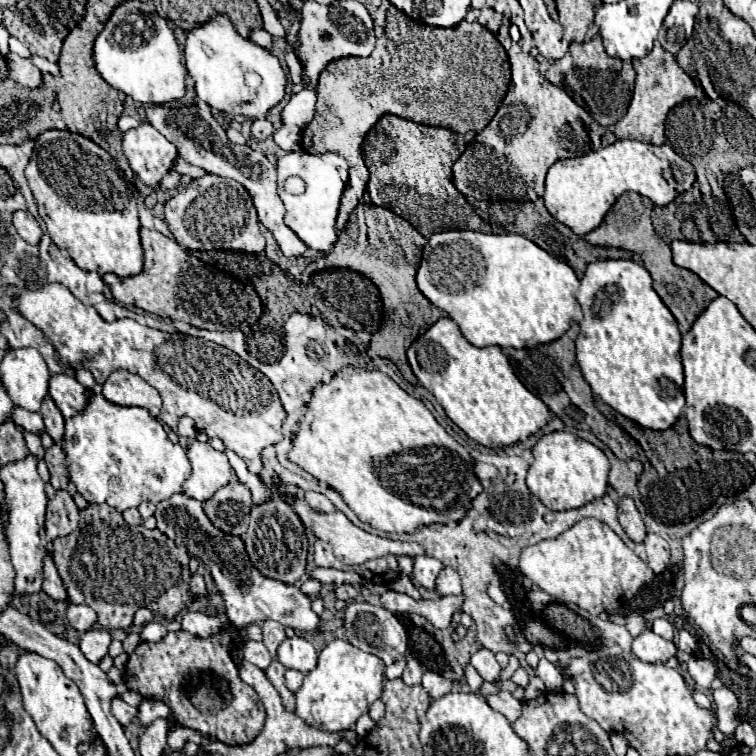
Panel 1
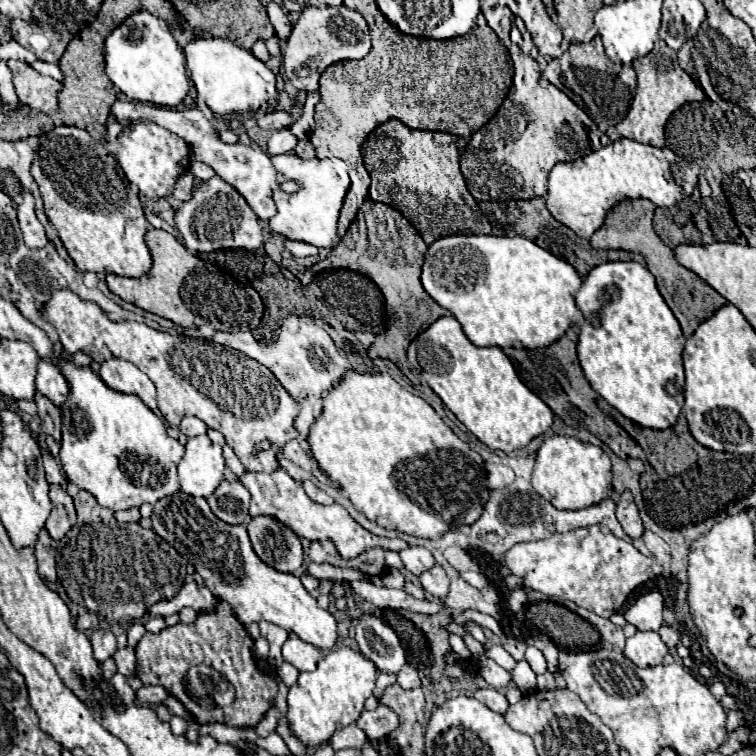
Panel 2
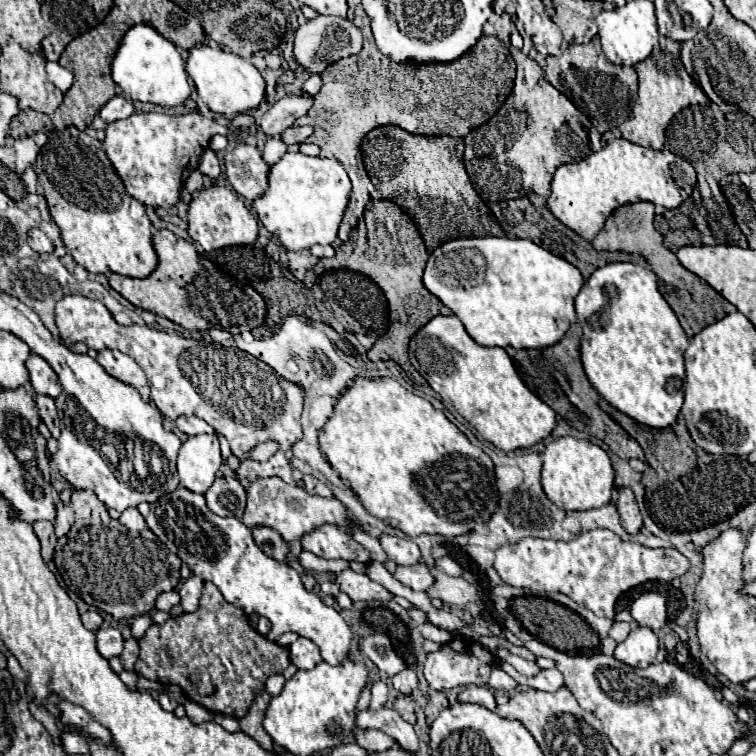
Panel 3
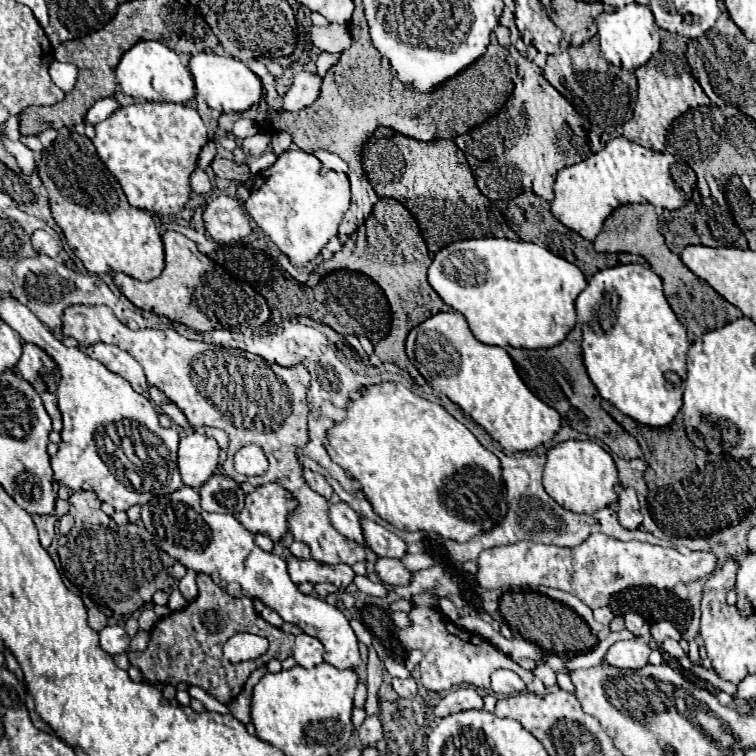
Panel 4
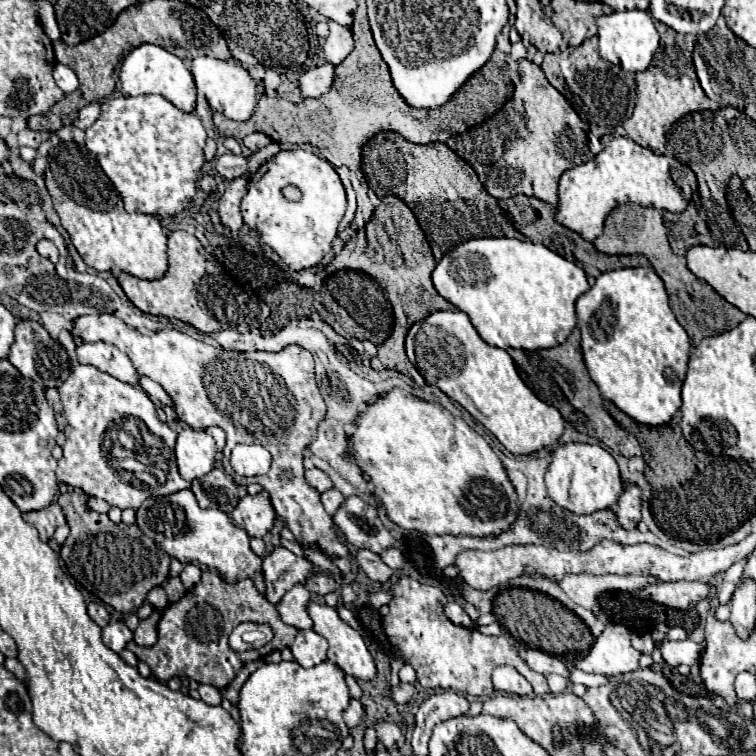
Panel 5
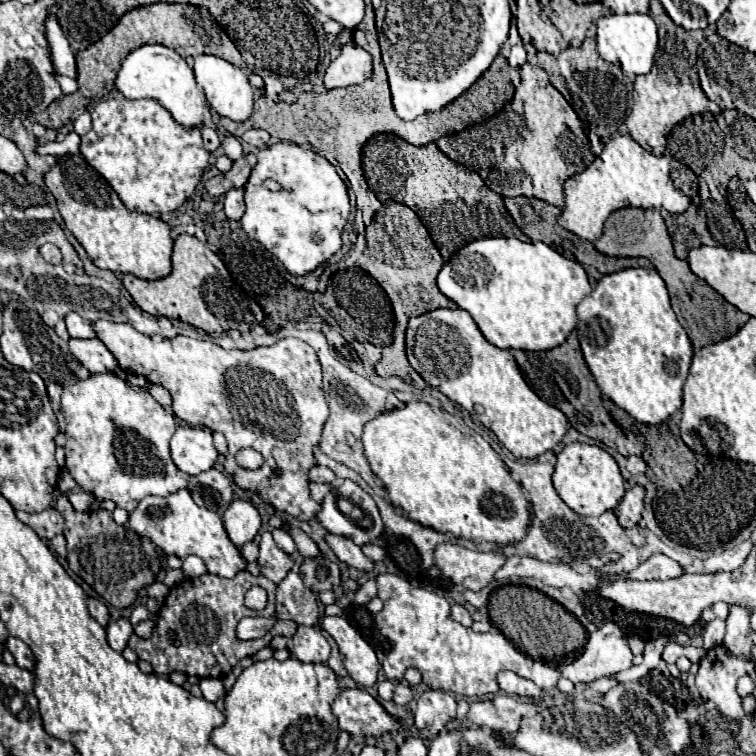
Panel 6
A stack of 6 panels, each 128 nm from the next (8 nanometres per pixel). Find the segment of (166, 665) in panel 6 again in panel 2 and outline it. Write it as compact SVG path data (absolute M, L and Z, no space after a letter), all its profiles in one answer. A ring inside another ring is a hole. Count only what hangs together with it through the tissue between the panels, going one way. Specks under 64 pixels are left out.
M218 600L216 606L210 612L202 612L196 618L196 624L182 624L178 622L176 626L164 628L160 634L146 632L142 640L136 646L136 676L148 684L158 684L164 686L174 698L178 698L184 708L202 724L208 722L220 722L226 726L256 726L264 712L272 706L274 696L278 692L278 678L260 670L256 664L256 656L252 654L254 640L248 636L244 624L234 616L232 606L224 600ZM196 664L206 664L218 670L236 690L234 702L230 706L210 706L202 708L196 698L190 698L186 688L184 688L184 676L190 666Z

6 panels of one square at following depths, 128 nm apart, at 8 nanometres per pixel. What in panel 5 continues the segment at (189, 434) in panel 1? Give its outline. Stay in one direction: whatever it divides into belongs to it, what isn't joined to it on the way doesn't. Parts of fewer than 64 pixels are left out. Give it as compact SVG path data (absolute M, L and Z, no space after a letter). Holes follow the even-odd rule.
M142 376L142 378L140 378L140 386L142 386L142 390L144 390L154 402L160 402L160 404L166 404L166 406L172 406L172 398L170 398L170 396L166 394L166 390L164 390L160 384L156 384L154 380Z

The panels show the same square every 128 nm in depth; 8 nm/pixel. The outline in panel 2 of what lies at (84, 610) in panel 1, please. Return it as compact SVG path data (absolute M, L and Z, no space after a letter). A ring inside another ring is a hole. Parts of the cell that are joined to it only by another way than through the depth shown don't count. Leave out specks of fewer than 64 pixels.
M82 612L76 620L76 628L78 630L84 630L84 632L90 632L90 630L96 630L98 628L98 616L94 612Z

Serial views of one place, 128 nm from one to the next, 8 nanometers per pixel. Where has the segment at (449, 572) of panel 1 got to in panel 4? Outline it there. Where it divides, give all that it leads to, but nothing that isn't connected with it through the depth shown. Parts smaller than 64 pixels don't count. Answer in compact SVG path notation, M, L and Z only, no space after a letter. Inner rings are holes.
M378 558L374 562L374 570L376 570L376 576L380 578L380 582L390 584L390 586L408 584L412 578L412 574L404 568L404 564L394 558Z

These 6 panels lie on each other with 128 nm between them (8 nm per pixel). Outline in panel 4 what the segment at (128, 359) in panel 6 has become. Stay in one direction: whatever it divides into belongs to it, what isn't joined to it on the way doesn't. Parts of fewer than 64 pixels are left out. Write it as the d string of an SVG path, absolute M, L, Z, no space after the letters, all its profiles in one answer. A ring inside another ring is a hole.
M108 306L66 308L62 316L62 332L64 336L76 338L82 348L104 342L126 350L144 368L148 384L160 388L174 404L178 404L192 428L222 428L230 438L228 458L222 464L226 474L238 484L250 482L252 486L262 486L276 482L288 490L298 500L298 506L290 512L288 530L294 540L304 542L310 548L314 560L348 566L366 560L366 552L360 544L344 538L336 528L332 528L328 520L328 500L316 494L302 476L296 450L308 442L306 394L310 388L310 374L302 362L292 368L284 368L250 352L188 340L176 330L130 330L112 314ZM246 444L258 444L264 448L270 460L270 468L264 476L246 478L230 466L236 450Z

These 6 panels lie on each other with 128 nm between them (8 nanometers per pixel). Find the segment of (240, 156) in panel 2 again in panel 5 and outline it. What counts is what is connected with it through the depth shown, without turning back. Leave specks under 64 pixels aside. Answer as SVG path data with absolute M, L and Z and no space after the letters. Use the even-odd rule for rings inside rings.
M96 102L88 104L78 114L78 128L80 130L88 130L98 118L100 118L100 104L96 104ZM252 132L252 134L244 136L244 140L242 140L242 142L246 144L246 148L248 148L250 152L256 152L256 150L264 148L266 144L270 144L272 140L270 140L266 134L262 134L262 132Z

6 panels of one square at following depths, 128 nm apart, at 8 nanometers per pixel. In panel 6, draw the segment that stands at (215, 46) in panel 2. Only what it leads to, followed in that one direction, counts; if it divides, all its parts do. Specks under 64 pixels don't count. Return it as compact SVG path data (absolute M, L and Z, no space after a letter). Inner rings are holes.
M196 56L194 58L194 74L198 86L204 90L206 100L210 108L214 108L220 116L226 116L230 120L242 122L248 120L252 114L252 86L248 82L246 70L218 58L218 56Z

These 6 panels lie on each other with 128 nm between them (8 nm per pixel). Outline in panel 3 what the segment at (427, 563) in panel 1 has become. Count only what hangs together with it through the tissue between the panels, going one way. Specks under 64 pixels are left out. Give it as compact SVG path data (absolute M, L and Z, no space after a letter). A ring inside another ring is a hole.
M380 534L378 536L388 560L394 560L400 566L412 566L420 562L420 550L412 540L396 538L390 534Z

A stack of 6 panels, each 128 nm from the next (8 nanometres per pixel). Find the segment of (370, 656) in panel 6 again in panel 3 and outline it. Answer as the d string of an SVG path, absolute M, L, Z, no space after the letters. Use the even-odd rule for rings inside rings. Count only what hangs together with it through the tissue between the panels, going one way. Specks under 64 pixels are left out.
M178 488L168 496L162 496L150 504L146 524L170 552L188 564L194 574L204 582L212 580L230 604L244 608L246 614L256 612L258 616L266 616L272 622L274 640L290 630L318 644L324 662L332 666L338 666L348 658L352 630L344 618L334 608L326 606L316 594L308 592L294 568L266 556L256 546L250 528L246 528L238 518L222 518L210 512L202 494Z

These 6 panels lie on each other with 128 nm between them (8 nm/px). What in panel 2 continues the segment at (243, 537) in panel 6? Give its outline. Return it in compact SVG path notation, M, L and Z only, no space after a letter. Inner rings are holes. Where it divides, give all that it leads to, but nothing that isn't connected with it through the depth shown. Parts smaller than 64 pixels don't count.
M282 468L272 472L272 474L254 474L254 472L246 472L242 476L242 484L250 490L252 500L250 500L250 516L270 516L280 520L284 526L288 526L292 532L296 532L298 538L306 538L306 540L334 540L338 552L342 558L354 558L360 552L364 552L366 548L386 548L386 550L402 550L406 548L404 540L398 538L382 538L376 536L372 532L368 532L366 528L362 528L350 514L346 508L342 508L340 504L332 504L332 506L324 506L318 504L314 500L310 500L302 488L300 482L292 480Z

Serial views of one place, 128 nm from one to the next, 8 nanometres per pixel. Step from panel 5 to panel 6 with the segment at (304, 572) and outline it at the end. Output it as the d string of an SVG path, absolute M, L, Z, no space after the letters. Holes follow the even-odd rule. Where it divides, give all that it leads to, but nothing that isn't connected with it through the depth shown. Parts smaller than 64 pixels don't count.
M262 532L260 534L258 564L260 564L260 574L262 576L272 580L274 584L280 584L282 578L292 570L294 560L276 546L276 542L272 540L270 532Z

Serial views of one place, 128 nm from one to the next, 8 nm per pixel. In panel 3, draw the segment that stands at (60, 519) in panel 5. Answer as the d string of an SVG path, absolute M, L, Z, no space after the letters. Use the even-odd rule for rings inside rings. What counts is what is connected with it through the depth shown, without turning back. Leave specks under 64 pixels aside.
M38 520L38 522L34 524L34 532L36 532L36 536L38 536L40 544L42 544L42 558L44 558L46 562L50 562L57 544L57 537L55 535L54 526L52 526L52 522Z

